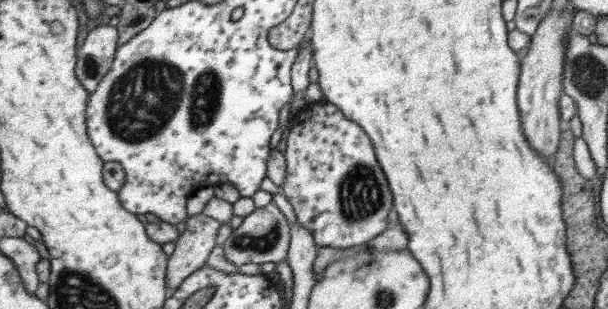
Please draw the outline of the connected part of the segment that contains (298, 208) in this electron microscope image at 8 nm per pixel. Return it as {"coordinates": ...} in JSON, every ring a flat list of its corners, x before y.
{"coordinates":[[323,99,299,115,299,125,295,117,285,156,287,182,280,189,293,206,297,221,313,232,319,247,345,248,367,244,388,229,387,217,393,209,393,195,375,152,374,142,363,126,345,116,338,105]]}

